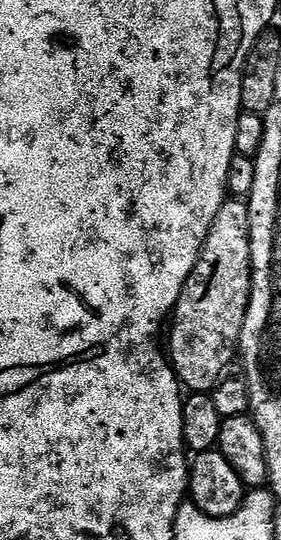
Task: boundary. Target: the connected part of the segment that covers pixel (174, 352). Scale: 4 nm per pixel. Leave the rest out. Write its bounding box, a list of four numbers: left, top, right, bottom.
[168,198,252,393]

